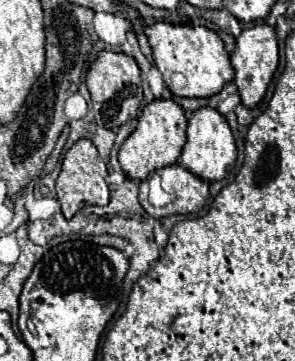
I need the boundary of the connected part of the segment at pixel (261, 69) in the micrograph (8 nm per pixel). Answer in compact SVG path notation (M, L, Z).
M266 22L256 24L252 28L246 28L240 38L236 40L236 50L230 56L232 68L234 68L234 84L238 88L238 96L246 108L256 108L258 102L264 98L268 84L278 68L278 40L272 26Z

